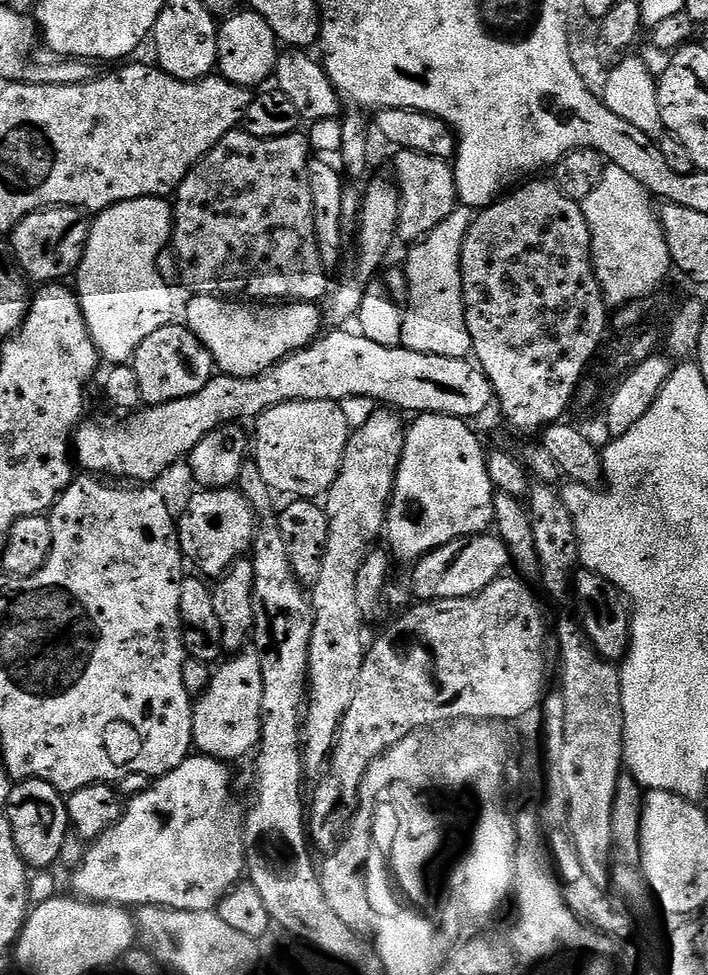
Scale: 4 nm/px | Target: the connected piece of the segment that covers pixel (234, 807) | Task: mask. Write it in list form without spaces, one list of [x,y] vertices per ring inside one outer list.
[[[201,754],[189,755],[188,759],[182,762],[174,770],[170,770],[165,776],[153,779],[152,784],[145,792],[140,792],[132,801],[127,801],[126,807],[121,811],[120,821],[110,830],[102,833],[97,840],[91,841],[87,845],[88,853],[80,860],[80,865],[76,868],[76,873],[72,876],[71,891],[79,899],[95,902],[97,904],[114,904],[123,906],[125,909],[146,908],[153,909],[172,909],[174,911],[213,911],[219,909],[224,895],[241,883],[245,875],[245,851],[244,851],[244,821],[245,813],[240,810],[240,804],[232,797],[232,772],[227,763],[223,760],[216,760],[212,756]]]

